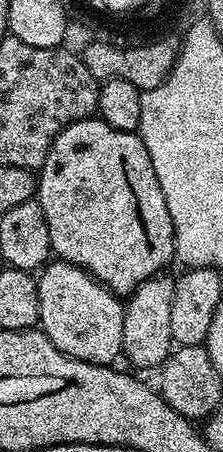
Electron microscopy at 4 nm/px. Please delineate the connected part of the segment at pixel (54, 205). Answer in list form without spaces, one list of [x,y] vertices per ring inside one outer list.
[[[88,118],[73,122],[53,142],[42,168],[37,172],[37,199],[45,214],[45,222],[49,226],[49,242],[51,251],[67,264],[75,264],[84,268],[90,276],[100,280],[105,287],[120,298],[126,298],[137,290],[149,278],[160,275],[167,263],[175,260],[175,235],[173,222],[169,218],[169,206],[165,206],[165,194],[161,194],[161,182],[157,182],[157,174],[153,174],[153,162],[149,162],[149,150],[145,150],[143,140],[133,132],[122,132],[109,126],[104,120]]]

